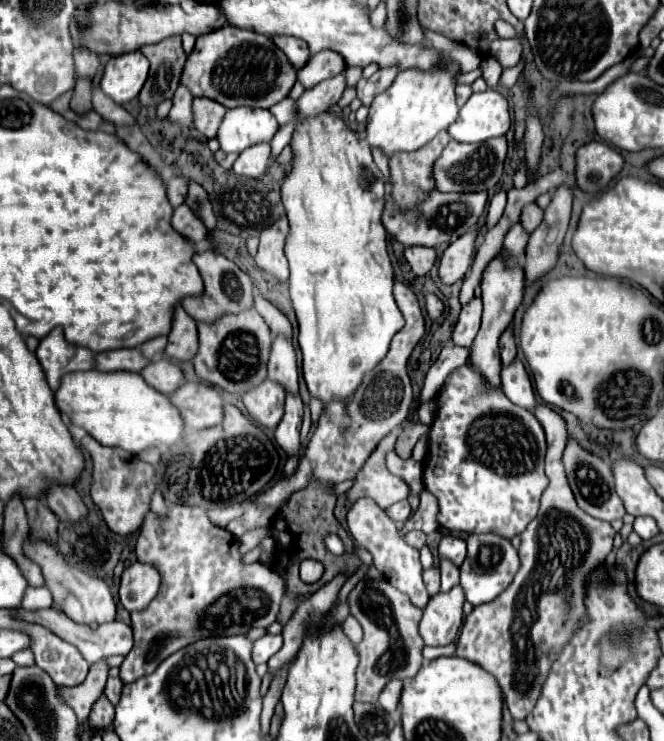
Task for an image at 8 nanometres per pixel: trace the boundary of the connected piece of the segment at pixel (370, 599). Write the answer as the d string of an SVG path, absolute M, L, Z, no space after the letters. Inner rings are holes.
M364 575L348 595L350 615L362 625L364 637L356 643L356 653L360 665L356 671L358 687L356 701L376 703L384 685L392 679L410 679L418 673L422 665L422 639L418 635L418 623L422 619L422 609L414 607L410 599L396 591L386 579L372 579Z

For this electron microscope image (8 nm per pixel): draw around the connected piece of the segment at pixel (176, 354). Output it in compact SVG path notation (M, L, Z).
M176 305L172 329L168 333L166 355L178 361L188 361L196 355L196 347L198 347L196 321L182 309L182 305Z

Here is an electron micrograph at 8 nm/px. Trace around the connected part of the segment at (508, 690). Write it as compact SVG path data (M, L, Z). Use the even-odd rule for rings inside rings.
M538 405L534 415L546 431L546 475L550 485L542 495L536 519L520 533L520 569L514 581L494 601L474 607L464 619L464 631L460 631L456 643L458 657L478 663L484 671L496 677L506 707L514 719L524 719L534 707L552 659L556 659L564 639L568 639L578 627L578 621L586 617L582 589L584 575L588 575L596 563L606 559L616 535L610 523L592 519L576 505L562 465L562 453L566 447L564 419L546 405Z

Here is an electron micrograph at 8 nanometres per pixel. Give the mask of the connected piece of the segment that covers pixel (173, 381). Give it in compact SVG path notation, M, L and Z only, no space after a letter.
M156 359L152 367L146 367L142 371L142 377L148 381L148 385L168 397L172 397L178 391L180 383L186 381L184 369L170 359Z

